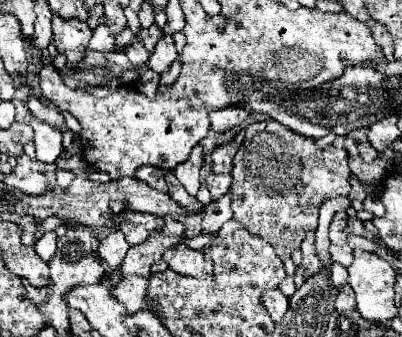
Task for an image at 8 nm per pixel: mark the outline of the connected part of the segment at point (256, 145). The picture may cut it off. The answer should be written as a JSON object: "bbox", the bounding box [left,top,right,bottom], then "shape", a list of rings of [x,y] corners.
{"bbox":[232,121,350,259],"shape":[[[260,121],[246,127],[244,141],[232,161],[232,211],[252,235],[270,243],[280,259],[300,249],[304,235],[318,225],[318,207],[324,199],[350,193],[348,151],[316,147],[316,141],[294,133],[278,121]]]}

